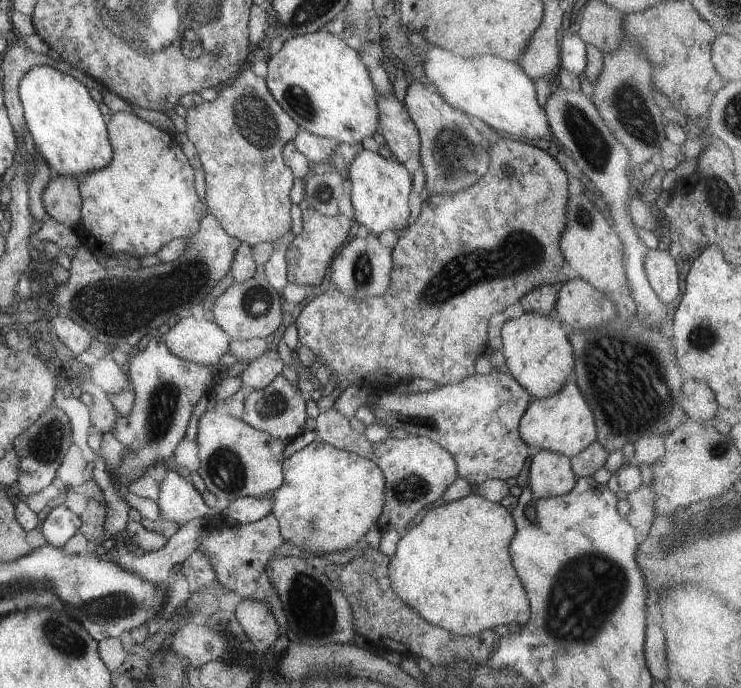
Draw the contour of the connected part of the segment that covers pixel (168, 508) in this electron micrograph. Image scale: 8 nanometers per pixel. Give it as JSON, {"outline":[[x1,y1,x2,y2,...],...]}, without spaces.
{"outline":[[166,471,159,484,159,509,168,521,177,522,180,526,198,517,214,517,218,511,208,507,202,495,188,482,186,475]]}

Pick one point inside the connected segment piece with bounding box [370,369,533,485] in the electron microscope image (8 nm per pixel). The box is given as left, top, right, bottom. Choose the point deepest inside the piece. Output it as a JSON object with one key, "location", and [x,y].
{"location":[476,420]}

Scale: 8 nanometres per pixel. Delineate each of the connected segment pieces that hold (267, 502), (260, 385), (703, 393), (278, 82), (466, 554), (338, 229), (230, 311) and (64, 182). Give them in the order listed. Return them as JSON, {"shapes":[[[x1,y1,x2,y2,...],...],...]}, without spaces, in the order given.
{"shapes":[[[273,492,260,496,238,497,220,514,234,523,249,523,264,518,273,509]],[[268,350,256,360,247,362,242,373,243,389,248,392,266,388,284,370,277,350]],[[685,376,682,390,682,408,690,418,698,422,714,420,719,404,706,383]],[[328,31,293,36,267,62,266,82,276,102,293,118,299,128,310,134,328,137,352,146,361,145,364,138,374,136,379,129,378,91,362,61,361,53,352,49,344,38]],[[472,492,469,496,453,500,447,504,442,504,437,508,430,509,424,516,423,520,420,520,415,526,410,526,408,532,404,536,400,537,397,544,396,552,391,558,389,564,389,575,392,590,413,610,416,611,424,620,427,620,433,625,439,626,441,629,452,632,452,634,464,635,469,637,473,634,478,634,484,629,493,629,498,624,526,624,530,620,530,602,528,602,528,594,524,590,514,566,512,566,512,558,508,554,508,548,506,548,506,554,504,554,504,542,506,546,510,546,510,540,516,532,516,525,512,513,507,510,501,503,493,503,492,501,482,498,477,492]],[[312,208,304,209,302,218,302,232,293,238,286,251,287,282,304,286,307,284,308,286,318,286,322,282,322,278,326,276,330,262,338,250,344,246,344,242,350,234,353,219,340,212,336,216,327,217]],[[249,278,241,283,232,283,212,305,214,322,227,332,234,341,267,339,274,334,282,322,282,303,284,298,267,278]],[[54,175,42,193,48,216,67,227,76,228,81,220,79,183,72,175]]]}

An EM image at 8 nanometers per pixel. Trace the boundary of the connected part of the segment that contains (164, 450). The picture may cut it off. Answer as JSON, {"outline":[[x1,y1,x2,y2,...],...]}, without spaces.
{"outline":[[154,336,145,350,137,351,127,374,135,391,132,412,127,417,118,415,111,430,116,440,133,452,123,459,114,474,118,484,126,486,173,454,187,432,194,405,223,379,218,366,193,363,170,352,163,336]]}

